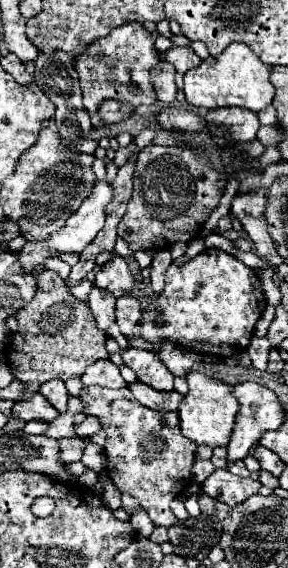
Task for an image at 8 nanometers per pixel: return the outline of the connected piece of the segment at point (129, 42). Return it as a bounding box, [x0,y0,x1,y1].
[75,21,159,127]

